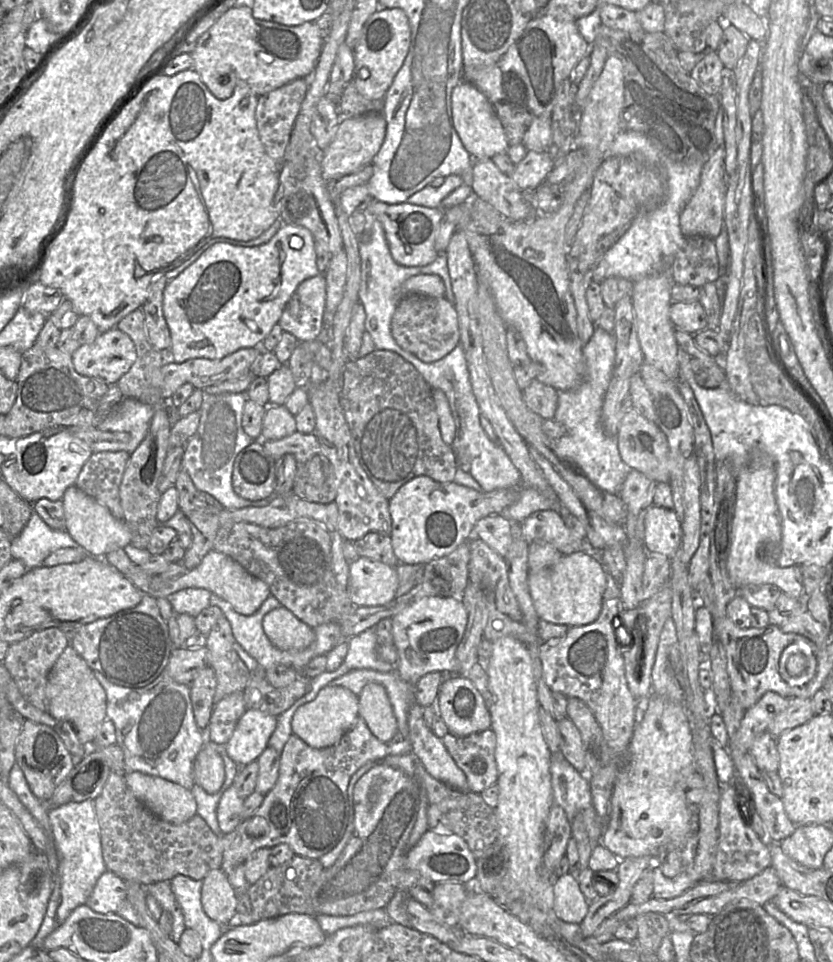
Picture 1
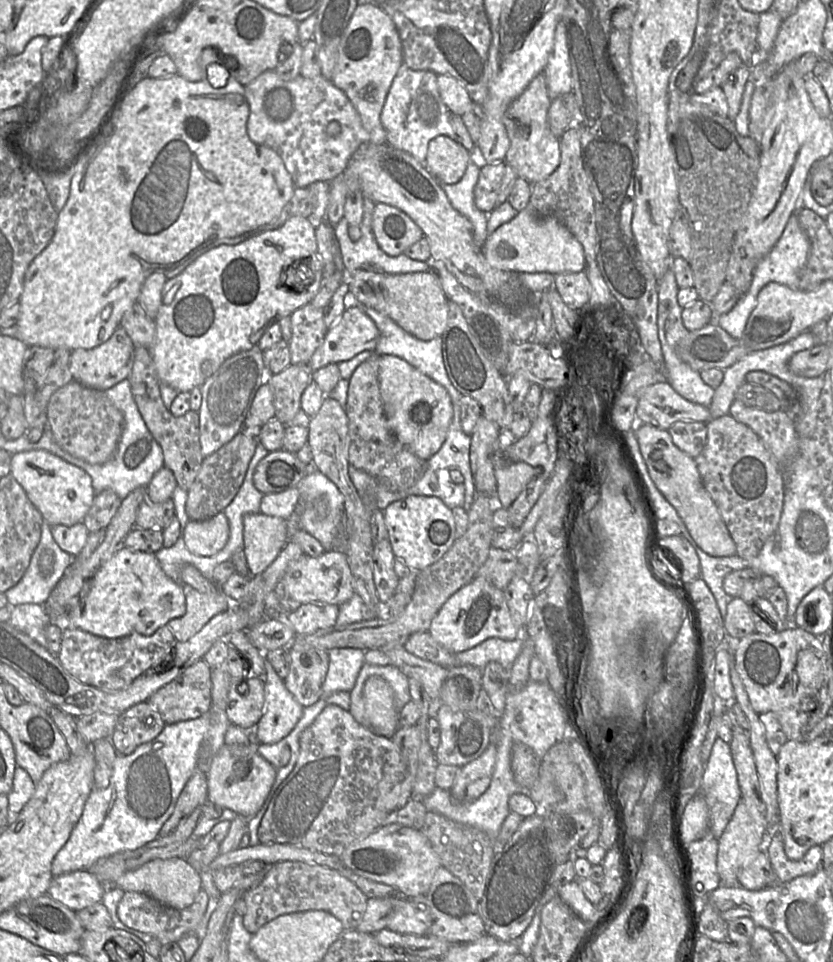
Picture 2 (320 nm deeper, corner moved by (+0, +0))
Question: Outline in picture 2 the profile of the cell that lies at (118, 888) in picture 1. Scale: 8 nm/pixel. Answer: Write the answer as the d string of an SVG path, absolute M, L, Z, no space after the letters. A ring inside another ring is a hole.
M77 870L52 878L47 895L73 911L99 903L107 887L88 870Z

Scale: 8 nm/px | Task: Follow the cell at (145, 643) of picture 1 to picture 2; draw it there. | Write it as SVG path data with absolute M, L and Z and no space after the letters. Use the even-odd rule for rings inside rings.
M63 625L57 657L64 670L80 683L103 691L118 691L148 670L164 665L173 653L175 642L168 626L160 627L149 636L134 632L123 638L111 639Z

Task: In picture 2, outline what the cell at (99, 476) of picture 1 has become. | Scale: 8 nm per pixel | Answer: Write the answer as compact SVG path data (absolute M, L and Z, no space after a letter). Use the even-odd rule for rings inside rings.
M110 489L96 494L91 508L82 521L88 532L105 529L116 514L121 502L118 495Z

